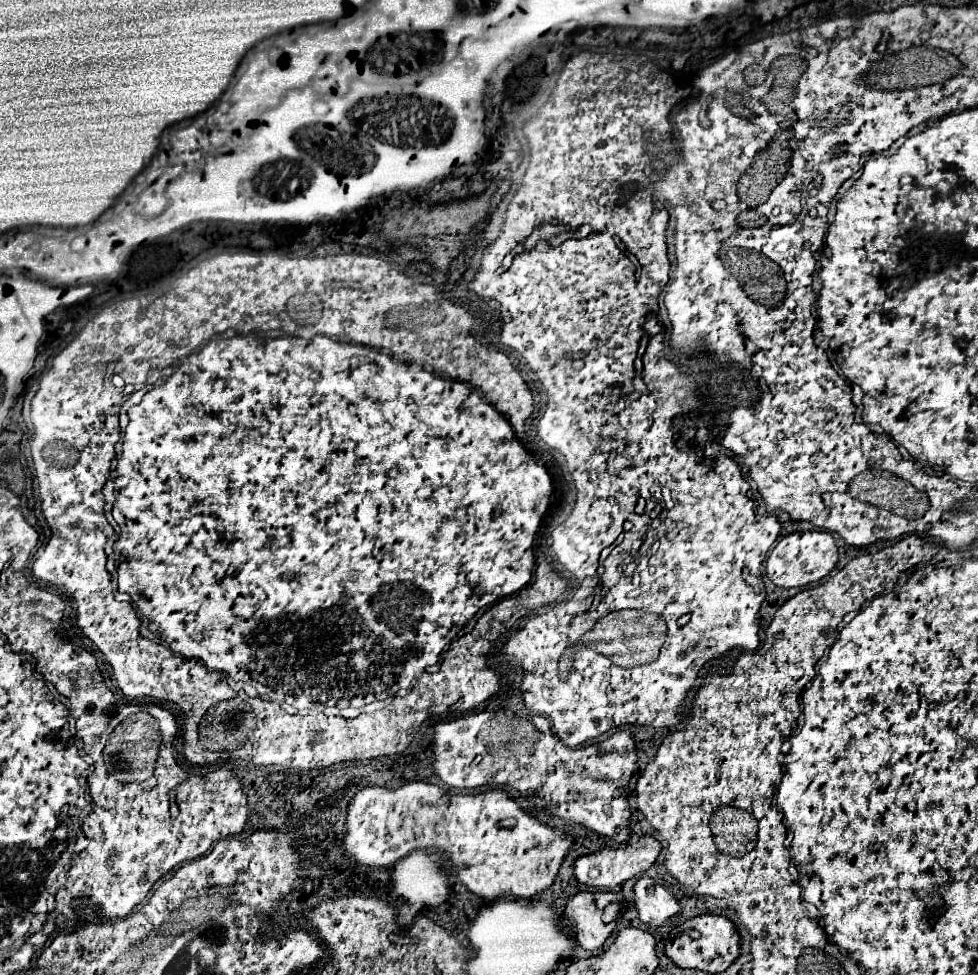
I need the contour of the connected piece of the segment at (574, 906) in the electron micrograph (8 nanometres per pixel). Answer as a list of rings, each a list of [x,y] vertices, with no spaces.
[[[579,892],[569,898],[561,920],[571,924],[575,940],[585,950],[597,950],[605,944],[605,940],[613,932],[613,922],[603,922],[605,908],[615,902],[615,898],[624,901],[625,909],[628,907],[624,897],[615,892]]]

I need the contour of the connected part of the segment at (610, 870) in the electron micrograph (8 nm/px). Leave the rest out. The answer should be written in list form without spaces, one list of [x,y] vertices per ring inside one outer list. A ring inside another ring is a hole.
[[[641,836],[637,842],[627,842],[627,844],[621,844],[619,848],[607,846],[595,854],[581,856],[573,866],[573,872],[581,884],[595,886],[595,888],[615,888],[617,884],[645,872],[657,860],[659,852],[661,852],[661,844],[653,836]]]

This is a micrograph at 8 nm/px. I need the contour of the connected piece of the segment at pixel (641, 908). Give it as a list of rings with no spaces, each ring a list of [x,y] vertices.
[[[639,878],[633,886],[633,906],[639,914],[639,920],[651,928],[661,926],[667,918],[681,912],[677,900],[653,878]]]

